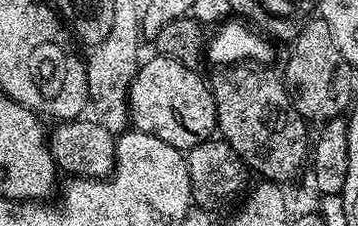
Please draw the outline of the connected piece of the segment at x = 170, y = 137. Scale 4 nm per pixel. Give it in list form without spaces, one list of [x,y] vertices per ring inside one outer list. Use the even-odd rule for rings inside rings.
[[[153,56],[153,59],[140,63],[135,80],[129,89],[129,121],[132,129],[147,132],[147,136],[159,136],[163,144],[171,144],[177,150],[186,152],[200,142],[206,142],[214,137],[217,130],[217,113],[215,100],[208,81],[201,79],[196,70],[187,68],[170,58]]]

